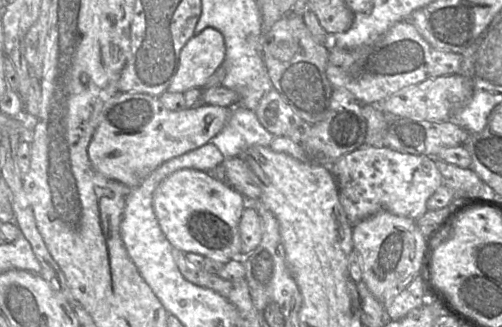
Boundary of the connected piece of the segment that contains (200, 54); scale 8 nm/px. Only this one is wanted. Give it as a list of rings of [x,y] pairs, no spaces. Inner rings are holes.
[[[206,28],[195,34],[182,48],[179,67],[168,90],[185,93],[193,88],[203,88],[208,79],[223,66],[226,59],[226,46],[223,35],[214,28]]]

